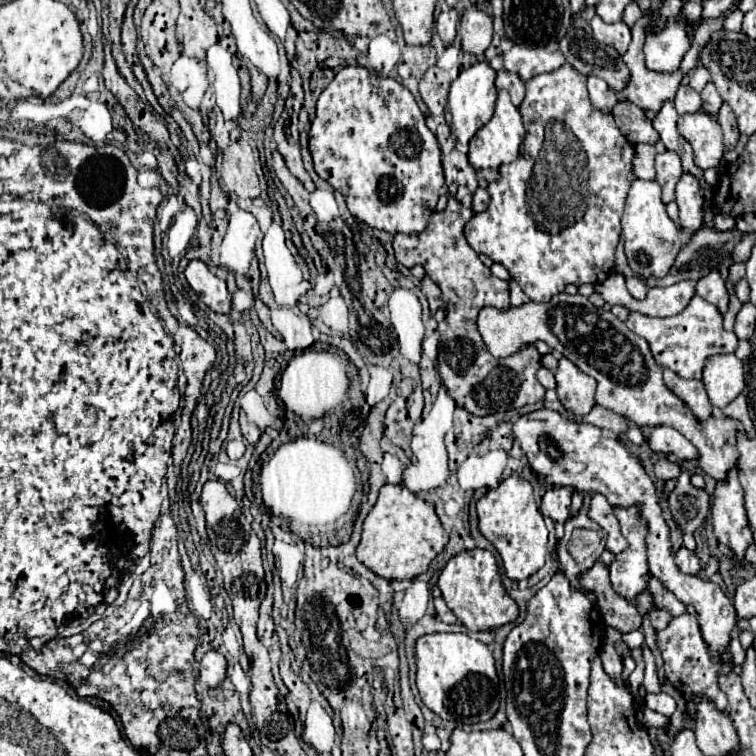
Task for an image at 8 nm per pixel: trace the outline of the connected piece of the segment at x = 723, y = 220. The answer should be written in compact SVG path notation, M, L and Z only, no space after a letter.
M717 212L714 218L714 227L720 231L730 230L735 227L735 219L729 214Z

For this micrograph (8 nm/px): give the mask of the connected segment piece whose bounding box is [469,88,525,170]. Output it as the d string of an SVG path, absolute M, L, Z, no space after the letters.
M501 88L497 92L497 104L495 104L493 118L469 142L469 162L477 170L479 168L499 168L501 164L509 164L519 156L519 146L523 138L525 138L525 128L521 122L521 114L517 106L513 106L509 92Z

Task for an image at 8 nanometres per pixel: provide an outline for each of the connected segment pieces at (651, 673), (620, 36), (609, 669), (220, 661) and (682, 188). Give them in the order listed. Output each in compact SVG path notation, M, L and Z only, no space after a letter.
M643 644L643 658L645 658L645 690L647 692L661 692L657 668L655 668L655 658L653 658L653 652L649 650L647 644Z
M593 18L591 20L591 30L593 30L593 38L601 44L609 44L613 46L619 54L625 54L629 42L631 42L631 30L625 22L613 22L607 24L601 18Z
M605 644L599 652L601 656L601 662L603 662L603 670L607 672L607 676L617 684L617 686L623 686L623 662L621 662L621 656L617 654L615 646L613 644Z
M209 650L203 660L199 662L199 680L203 684L207 684L209 688L215 688L223 682L225 678L225 668L227 668L227 662L225 662L225 656L217 650Z
M683 172L683 176L679 178L677 188L675 188L675 202L679 206L683 232L687 234L697 232L703 226L703 214L701 214L703 190L699 186L699 180L693 174Z

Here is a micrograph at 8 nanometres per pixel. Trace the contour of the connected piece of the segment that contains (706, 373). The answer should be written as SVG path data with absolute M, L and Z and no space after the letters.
M719 354L709 358L703 370L703 384L711 404L725 408L745 388L743 362L735 354Z

